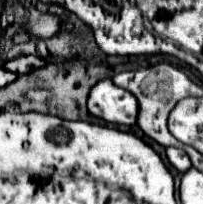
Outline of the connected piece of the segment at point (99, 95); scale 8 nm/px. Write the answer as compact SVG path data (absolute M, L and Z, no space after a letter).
M102 79L90 91L88 111L108 123L134 127L138 119L138 101L130 91L116 87L112 79Z

